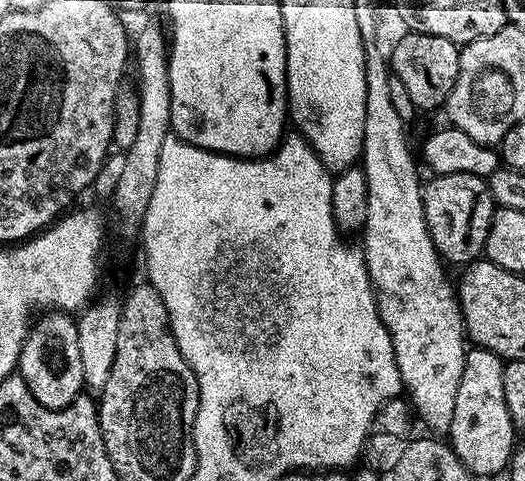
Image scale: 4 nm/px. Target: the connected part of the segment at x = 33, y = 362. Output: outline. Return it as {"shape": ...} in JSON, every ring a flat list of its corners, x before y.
{"shape":[[65,312,42,313,32,323,17,364,21,378,27,388,31,388,31,396,35,396,43,408,67,408,76,398,82,397,85,384,76,321]]}

